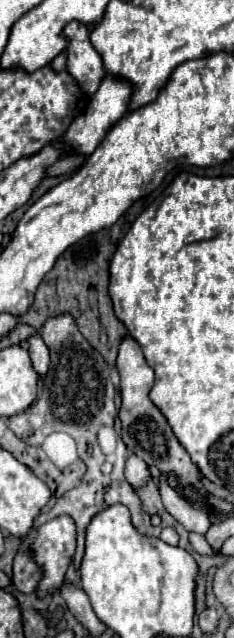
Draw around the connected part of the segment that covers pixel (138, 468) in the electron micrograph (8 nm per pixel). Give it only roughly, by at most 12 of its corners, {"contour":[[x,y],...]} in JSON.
{"contour":[[130,455],[126,479],[132,487],[146,485],[148,465]]}

